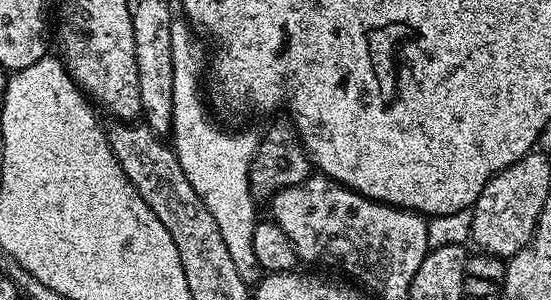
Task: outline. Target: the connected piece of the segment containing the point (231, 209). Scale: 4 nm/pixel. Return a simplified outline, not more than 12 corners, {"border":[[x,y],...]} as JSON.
{"border":[[172,26],[172,147],[240,278],[259,279],[259,133],[202,105],[208,56]]}

